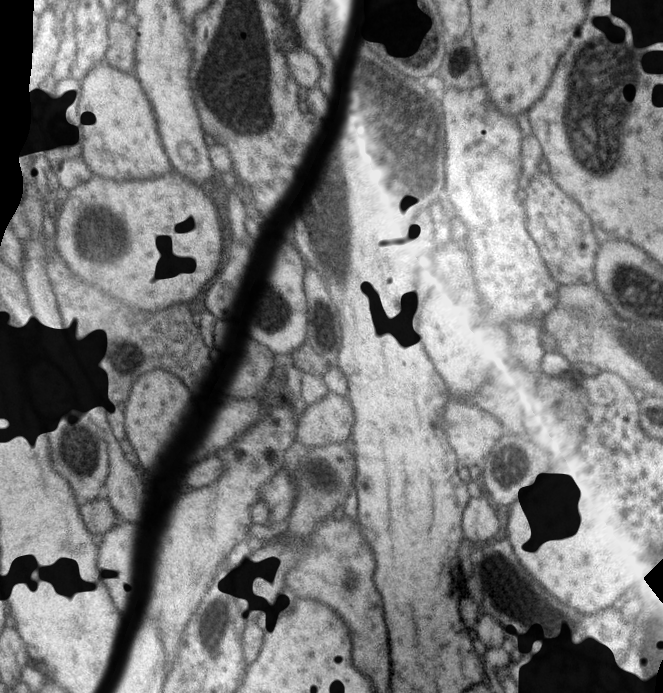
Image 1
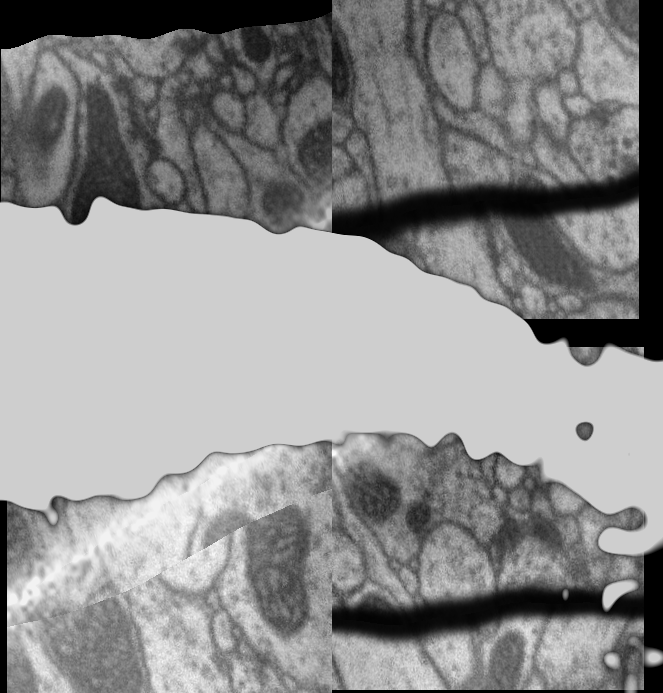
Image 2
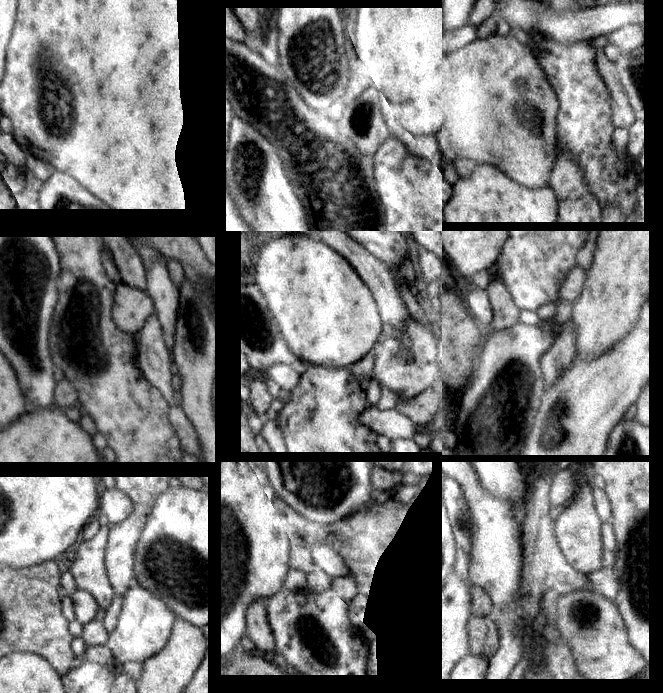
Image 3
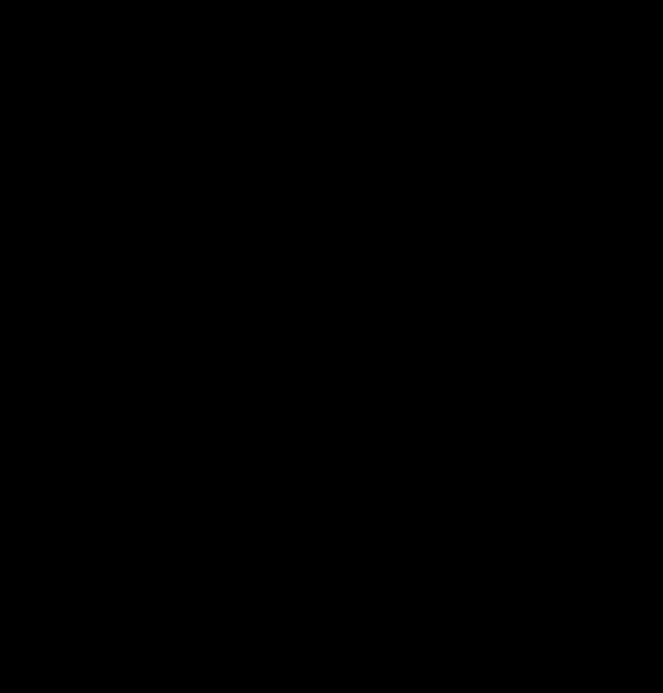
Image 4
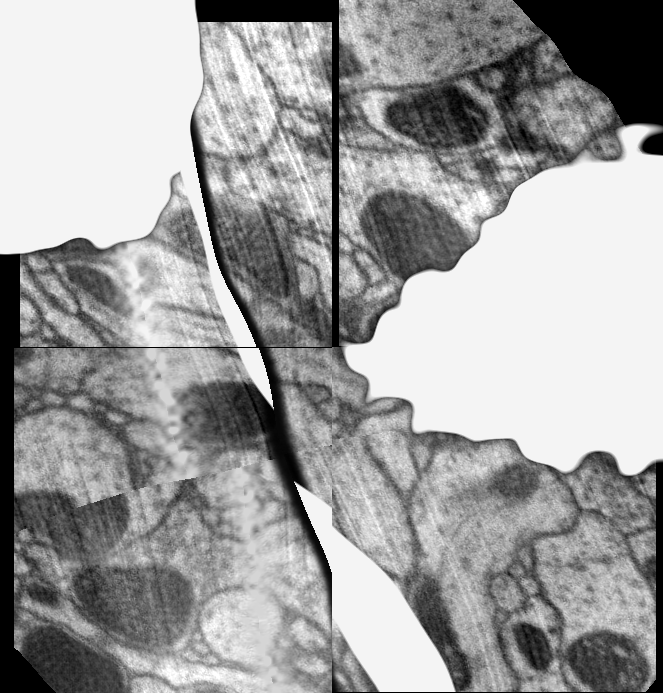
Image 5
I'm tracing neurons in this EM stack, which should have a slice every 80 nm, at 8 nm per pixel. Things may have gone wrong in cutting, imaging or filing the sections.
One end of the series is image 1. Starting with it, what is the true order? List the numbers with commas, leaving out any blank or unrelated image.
1, 2, 3, 5

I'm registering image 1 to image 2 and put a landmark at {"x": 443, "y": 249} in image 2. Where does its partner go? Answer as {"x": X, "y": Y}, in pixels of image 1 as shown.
{"x": 407, "y": 587}

